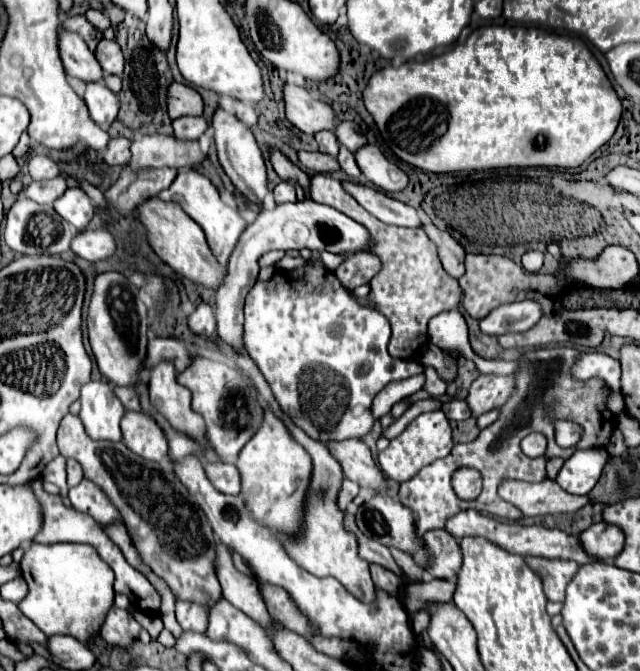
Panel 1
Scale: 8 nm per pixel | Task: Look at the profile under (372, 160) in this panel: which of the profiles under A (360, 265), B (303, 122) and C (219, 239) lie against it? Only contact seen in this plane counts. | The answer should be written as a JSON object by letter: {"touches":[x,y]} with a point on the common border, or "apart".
{"A":"apart","B":"apart","C":"apart"}

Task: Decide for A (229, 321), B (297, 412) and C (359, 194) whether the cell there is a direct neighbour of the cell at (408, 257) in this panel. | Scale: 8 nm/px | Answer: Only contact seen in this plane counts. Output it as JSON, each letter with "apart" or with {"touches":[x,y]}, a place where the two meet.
{"A":{"touches":[350,217]},"B":{"touches":[390,336]},"C":{"touches":[373,214]}}

